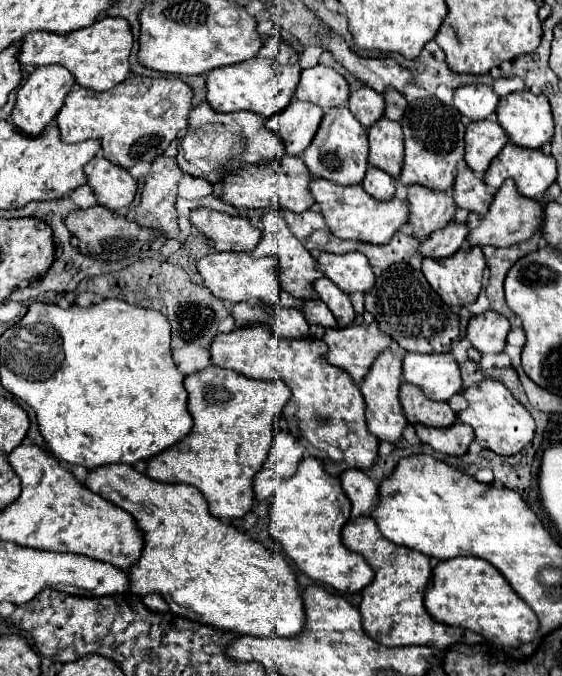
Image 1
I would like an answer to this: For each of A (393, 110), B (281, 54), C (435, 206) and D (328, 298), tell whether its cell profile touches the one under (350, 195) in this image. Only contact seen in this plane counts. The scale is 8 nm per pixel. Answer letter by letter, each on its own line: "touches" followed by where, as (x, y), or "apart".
A: apart
B: apart
C: touches (408, 210)
D: apart

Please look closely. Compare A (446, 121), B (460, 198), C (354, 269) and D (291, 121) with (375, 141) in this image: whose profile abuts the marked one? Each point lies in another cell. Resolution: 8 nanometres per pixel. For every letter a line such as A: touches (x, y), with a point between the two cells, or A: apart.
A: touches (403, 149)
B: apart
C: apart
D: apart

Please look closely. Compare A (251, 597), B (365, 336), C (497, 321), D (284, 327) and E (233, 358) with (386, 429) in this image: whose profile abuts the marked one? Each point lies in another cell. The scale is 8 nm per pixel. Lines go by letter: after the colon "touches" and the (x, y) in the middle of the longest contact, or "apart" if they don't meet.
A: apart
B: touches (372, 364)
C: apart
D: apart
E: touches (365, 415)

